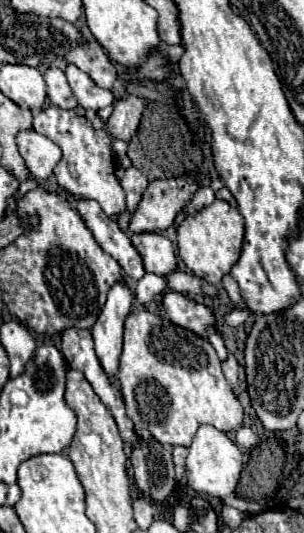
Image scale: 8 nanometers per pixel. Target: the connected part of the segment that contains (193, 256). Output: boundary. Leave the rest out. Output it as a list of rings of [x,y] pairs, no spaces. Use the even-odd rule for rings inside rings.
[[[214,200],[210,206],[198,210],[194,216],[184,216],[178,226],[178,256],[186,268],[196,276],[206,278],[210,284],[220,286],[224,274],[230,272],[232,264],[240,258],[244,240],[244,218],[236,208],[224,200]]]

